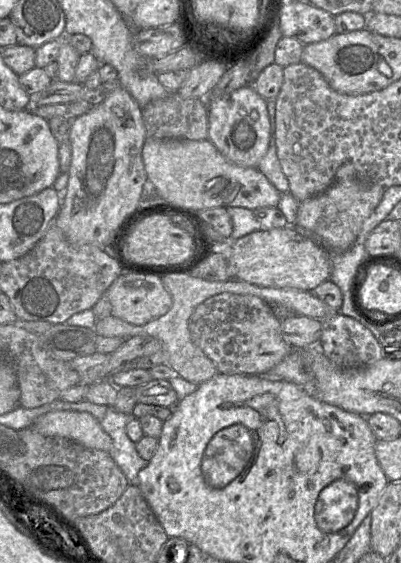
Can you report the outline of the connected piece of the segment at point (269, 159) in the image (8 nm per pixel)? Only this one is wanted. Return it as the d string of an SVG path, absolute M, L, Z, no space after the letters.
M275 99L266 100L266 105L270 121L269 147L267 153L259 162L257 169L266 176L280 193L289 193L289 183L282 171L275 143Z

